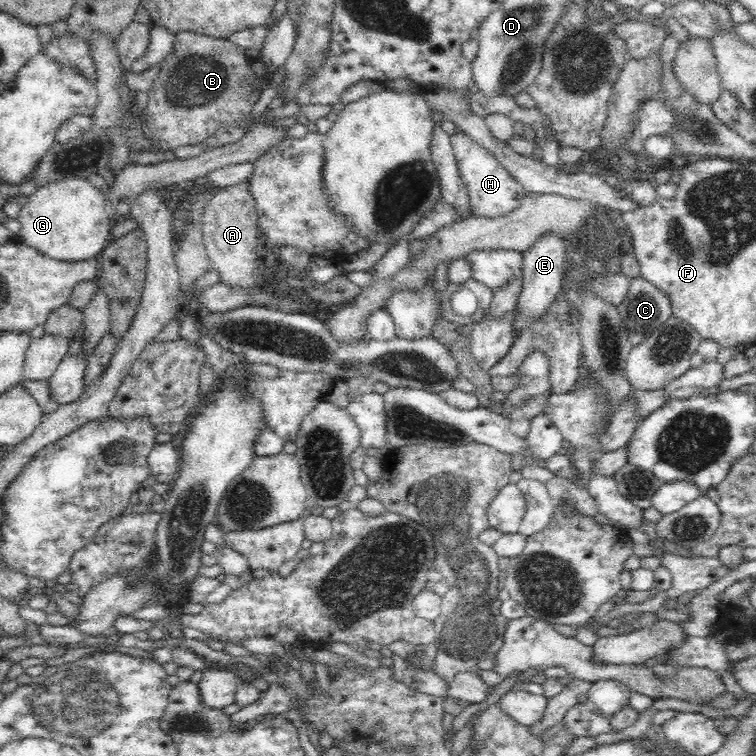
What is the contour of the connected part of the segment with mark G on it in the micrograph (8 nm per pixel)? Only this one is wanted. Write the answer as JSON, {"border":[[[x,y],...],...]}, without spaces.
{"border":[[[68,177],[62,180],[54,180],[48,182],[36,190],[28,197],[27,202],[21,206],[19,217],[20,240],[24,244],[36,249],[42,255],[50,256],[56,260],[88,260],[93,257],[100,256],[102,250],[110,244],[111,240],[111,224],[114,220],[110,219],[106,214],[106,197],[103,195],[102,189],[98,189],[88,181],[87,178]]]}

